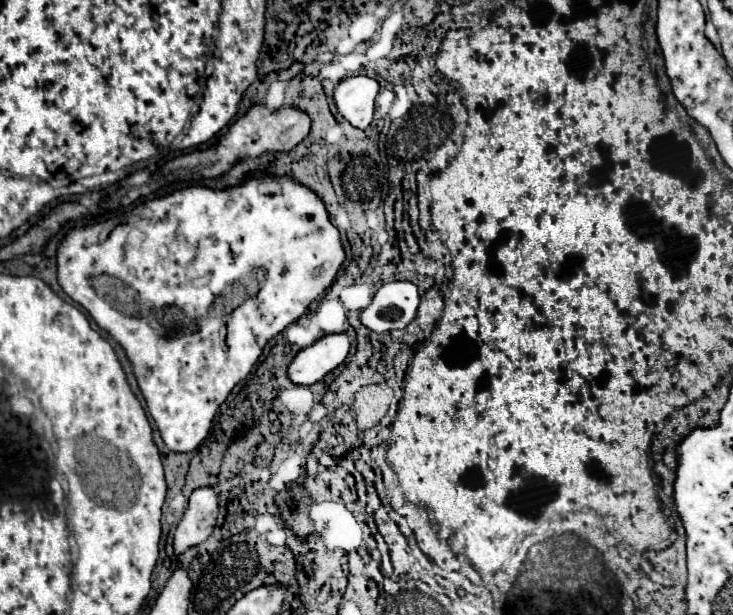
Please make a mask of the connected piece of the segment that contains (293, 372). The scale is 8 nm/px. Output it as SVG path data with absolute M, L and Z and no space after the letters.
M346 332L326 334L308 348L302 348L288 368L288 376L294 384L310 386L322 380L330 370L340 366L350 352L350 340Z

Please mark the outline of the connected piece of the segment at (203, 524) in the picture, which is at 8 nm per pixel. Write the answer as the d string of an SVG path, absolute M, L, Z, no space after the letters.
M214 486L196 488L190 496L190 504L188 510L184 512L184 518L180 520L174 532L176 554L204 542L212 534L216 518L218 518L218 490Z

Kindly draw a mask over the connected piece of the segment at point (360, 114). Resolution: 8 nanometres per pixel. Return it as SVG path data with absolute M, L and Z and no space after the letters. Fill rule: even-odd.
M352 76L340 80L334 90L338 112L356 128L364 130L374 118L374 100L378 96L378 82L370 76Z

